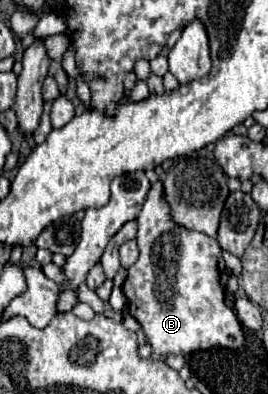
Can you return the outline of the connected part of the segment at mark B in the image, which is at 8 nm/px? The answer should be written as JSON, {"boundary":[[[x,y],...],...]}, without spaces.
{"boundary":[[[159,180],[151,184],[141,214],[137,216],[137,244],[141,254],[139,260],[127,270],[129,274],[123,284],[123,292],[127,296],[131,316],[143,326],[149,346],[153,348],[151,358],[163,358],[165,354],[189,354],[201,348],[239,348],[243,344],[241,322],[235,312],[225,306],[225,300],[221,300],[231,274],[221,256],[219,242],[201,232],[183,228],[173,220],[171,206],[165,200],[165,190]]]}

